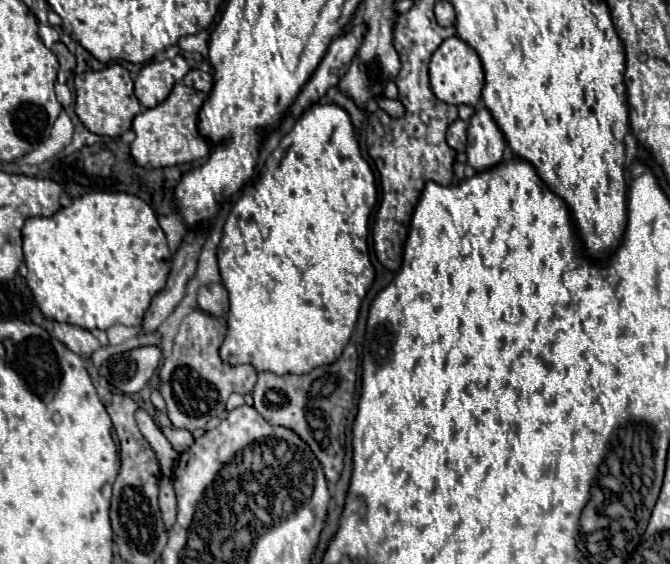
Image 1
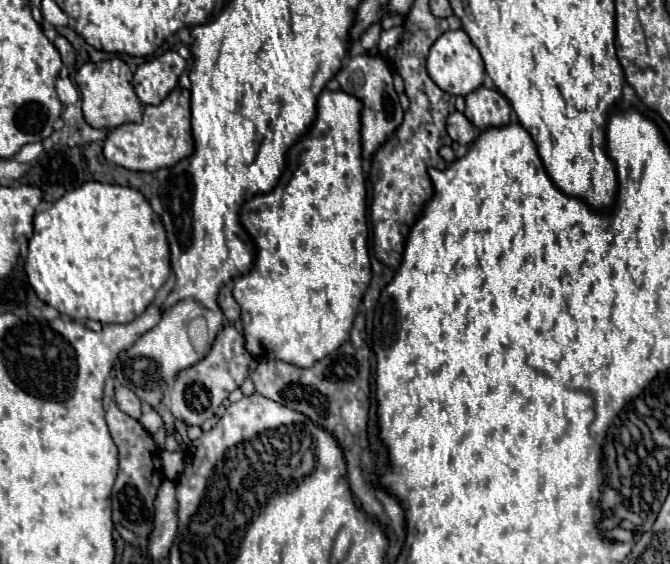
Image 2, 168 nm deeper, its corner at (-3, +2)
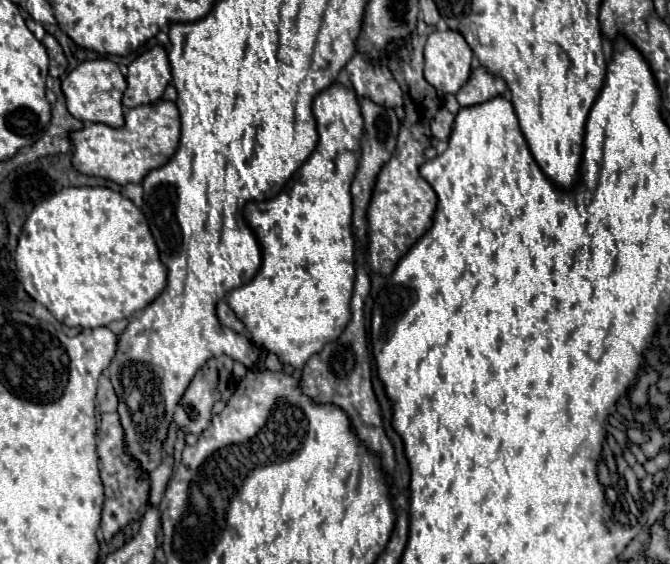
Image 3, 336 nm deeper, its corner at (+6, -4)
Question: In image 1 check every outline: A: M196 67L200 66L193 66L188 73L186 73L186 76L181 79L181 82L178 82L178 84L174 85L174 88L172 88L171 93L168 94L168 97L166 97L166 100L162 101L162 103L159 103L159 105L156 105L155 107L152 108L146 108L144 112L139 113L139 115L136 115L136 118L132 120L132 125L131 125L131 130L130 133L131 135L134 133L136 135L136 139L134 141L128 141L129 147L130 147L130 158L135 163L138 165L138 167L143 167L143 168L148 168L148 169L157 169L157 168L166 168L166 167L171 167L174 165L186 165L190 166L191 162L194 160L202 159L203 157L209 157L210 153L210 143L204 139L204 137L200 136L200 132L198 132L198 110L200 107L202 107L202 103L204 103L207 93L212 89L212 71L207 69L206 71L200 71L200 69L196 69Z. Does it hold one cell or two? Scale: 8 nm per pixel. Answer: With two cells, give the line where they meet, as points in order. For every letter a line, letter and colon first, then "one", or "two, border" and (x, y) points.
A: two, border (181, 83), (194, 88), (206, 94)

